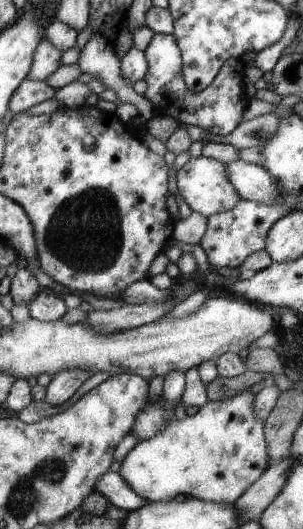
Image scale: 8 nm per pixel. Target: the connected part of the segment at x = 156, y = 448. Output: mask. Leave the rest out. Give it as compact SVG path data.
M248 391L237 393L232 398L221 401L209 401L194 416L183 420L174 418L161 433L147 441L139 441L121 463L119 474L129 486L146 501L170 501L178 494L211 501L212 503L235 504L236 500L257 479L261 478L270 464L267 435L264 422L255 415L256 396Z

